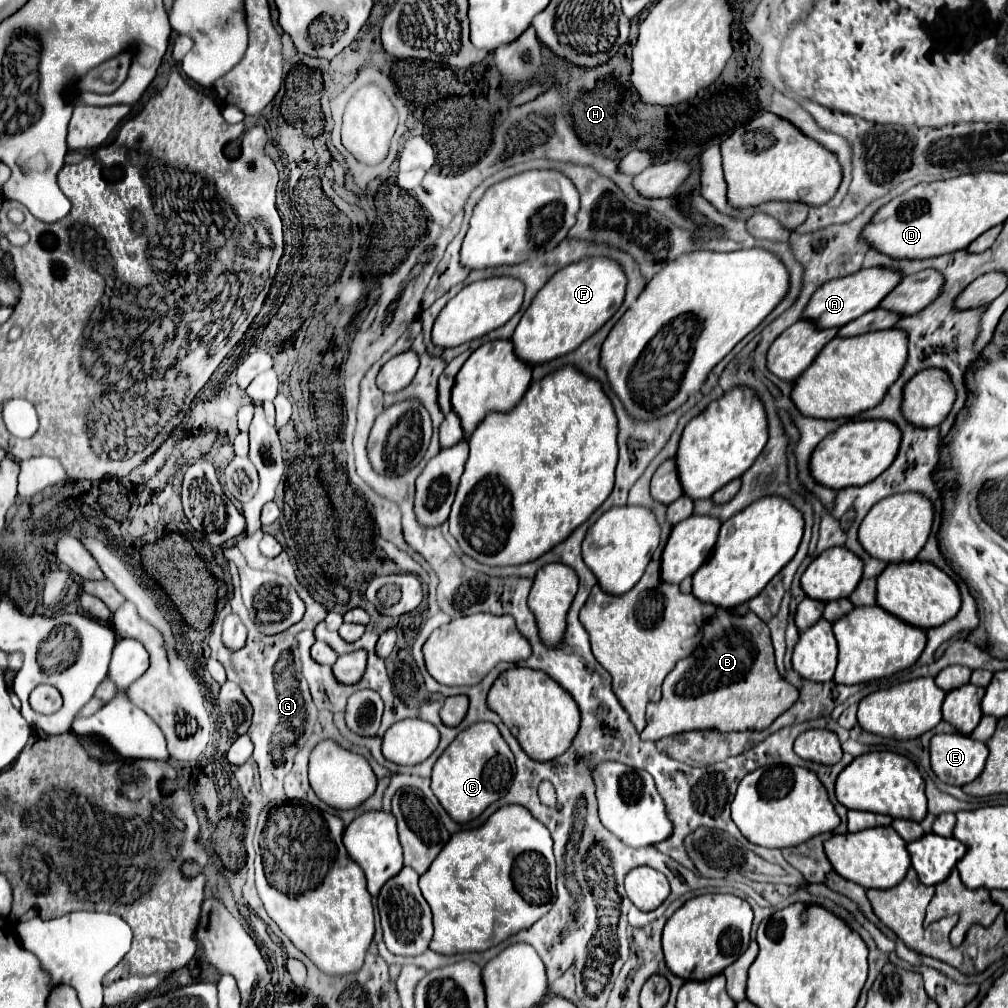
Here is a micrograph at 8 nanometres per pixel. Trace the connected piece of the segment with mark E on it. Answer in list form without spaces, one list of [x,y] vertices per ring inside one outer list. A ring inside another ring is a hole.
[[[940,733],[930,739],[930,767],[932,767],[934,775],[948,785],[962,787],[962,785],[974,781],[982,773],[986,757],[988,757],[986,745],[980,741],[972,741],[968,735]]]

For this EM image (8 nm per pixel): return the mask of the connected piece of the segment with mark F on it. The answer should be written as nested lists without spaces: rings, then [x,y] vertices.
[[[584,257],[582,261],[556,271],[524,311],[512,335],[514,351],[530,365],[574,351],[618,311],[624,301],[624,289],[626,273],[620,263],[608,257]]]

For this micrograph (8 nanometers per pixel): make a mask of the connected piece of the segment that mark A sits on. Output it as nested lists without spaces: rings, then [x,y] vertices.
[[[888,267],[860,269],[852,275],[832,279],[832,281],[824,283],[812,295],[812,301],[808,303],[808,307],[804,311],[804,319],[810,319],[810,321],[814,321],[816,325],[822,325],[822,327],[846,325],[846,323],[862,317],[864,313],[876,309],[882,303],[882,299],[886,299],[896,289],[896,285],[900,285],[900,281],[902,281],[902,273],[888,269]]]

